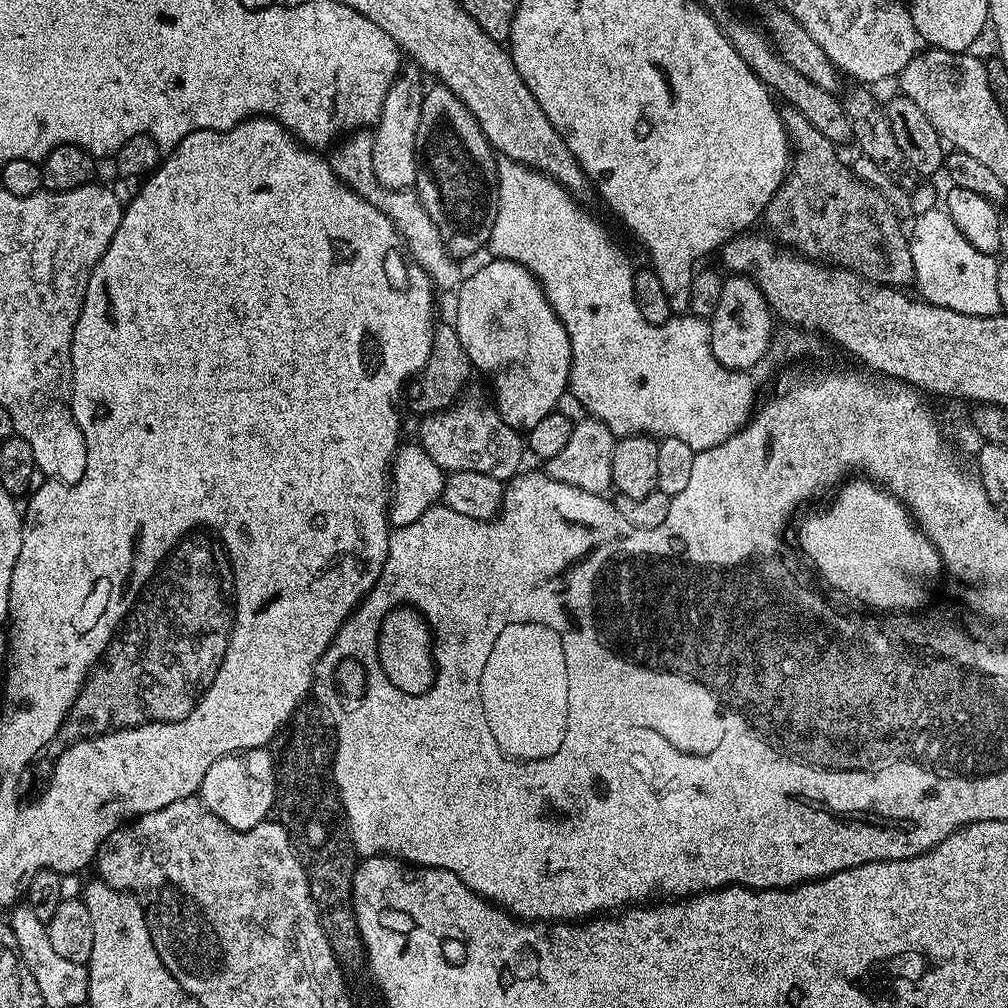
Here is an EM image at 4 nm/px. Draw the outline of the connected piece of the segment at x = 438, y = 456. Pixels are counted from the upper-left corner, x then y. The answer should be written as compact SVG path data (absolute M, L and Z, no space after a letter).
M461 395L451 406L442 409L441 412L425 415L421 419L424 421L420 424L418 442L445 473L474 470L474 474L490 474L490 478L507 482L521 471L520 459L526 456L525 441L517 429L506 426L506 422L502 422L500 412L489 401L487 404L480 396L468 395Z

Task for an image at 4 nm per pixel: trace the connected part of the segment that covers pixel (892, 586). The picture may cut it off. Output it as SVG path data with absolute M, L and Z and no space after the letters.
M848 478L835 489L836 497L832 500L829 508L824 508L821 512L812 512L800 524L796 536L800 539L800 548L808 555L808 560L820 571L820 576L832 588L837 588L846 599L856 599L858 603L865 604L868 608L877 608L880 614L908 614L911 608L920 608L924 604L924 599L928 596L928 591L932 588L932 583L936 580L936 575L942 572L942 561L938 550L933 546L931 538L918 527L912 518L912 513L900 503L897 496L893 496L887 488L876 483L875 480L867 478Z

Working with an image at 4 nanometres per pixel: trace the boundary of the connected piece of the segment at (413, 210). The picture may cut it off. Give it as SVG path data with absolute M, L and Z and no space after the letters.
M368 130L347 133L331 149L333 152L332 156L327 157L328 165L332 167L336 177L347 188L354 190L354 194L366 198L366 202L370 202L370 206L382 210L382 214L386 214L386 218L392 220L400 234L401 241L406 245L407 255L415 260L416 265L432 279L433 289L437 293L455 293L462 283L461 261L457 257L448 255L446 246L442 242L442 234L438 234L438 226L434 226L430 214L426 214L426 206L422 206L420 197L412 188L390 190L386 186L382 186L382 182L378 182L378 174L374 174L372 137L373 133Z

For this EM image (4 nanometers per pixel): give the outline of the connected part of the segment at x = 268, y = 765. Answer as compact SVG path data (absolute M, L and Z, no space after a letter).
M267 747L248 748L244 752L231 752L229 756L218 758L198 793L205 804L226 826L239 832L250 830L269 819L276 803L276 761Z

